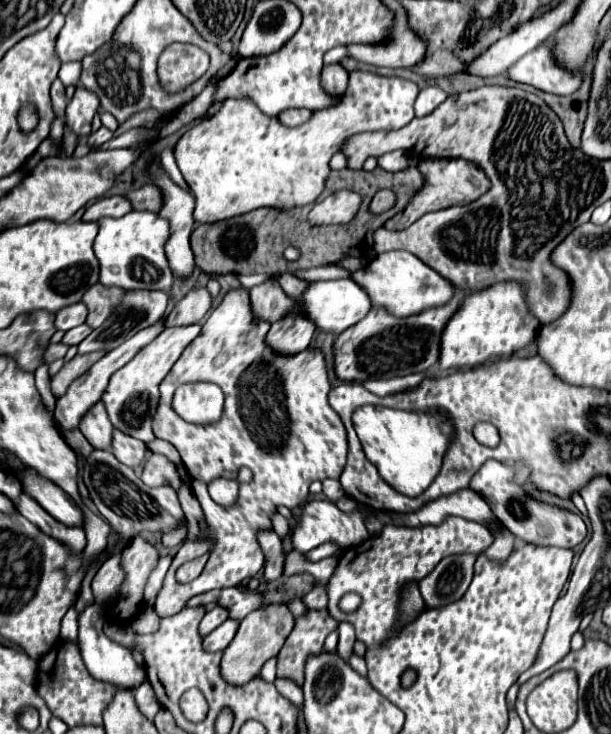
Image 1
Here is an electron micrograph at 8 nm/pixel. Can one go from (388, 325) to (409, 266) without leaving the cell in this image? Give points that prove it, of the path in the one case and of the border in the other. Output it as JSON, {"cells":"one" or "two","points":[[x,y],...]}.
{"cells":"two","points":[[372,307],[384,308],[388,313],[399,318],[414,316],[422,311],[448,304],[451,298],[453,298],[456,289]]}

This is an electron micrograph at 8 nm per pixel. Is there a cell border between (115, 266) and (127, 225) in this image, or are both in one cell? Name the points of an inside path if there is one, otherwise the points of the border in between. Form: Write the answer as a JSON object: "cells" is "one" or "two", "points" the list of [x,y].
{"cells":"one","points":[[121,246]]}

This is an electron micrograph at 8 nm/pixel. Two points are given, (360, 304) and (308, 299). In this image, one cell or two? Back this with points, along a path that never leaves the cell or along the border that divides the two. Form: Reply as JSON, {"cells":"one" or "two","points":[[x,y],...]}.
{"cells":"one","points":[[334,296]]}

